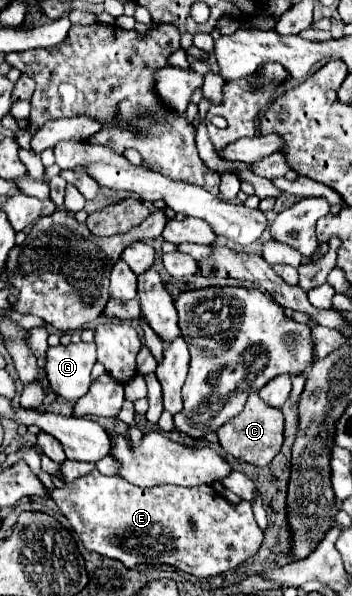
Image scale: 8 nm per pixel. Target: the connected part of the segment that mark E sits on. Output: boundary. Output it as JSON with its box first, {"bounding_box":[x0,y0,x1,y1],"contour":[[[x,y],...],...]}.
{"bounding_box":[47,469,263,579],"contour":[[[93,469],[65,483],[65,487],[47,487],[47,495],[57,503],[89,551],[117,559],[127,569],[165,563],[193,577],[207,579],[237,569],[263,543],[263,531],[255,523],[251,503],[241,501],[239,505],[231,505],[211,485],[191,489],[155,485],[143,489]]]}

